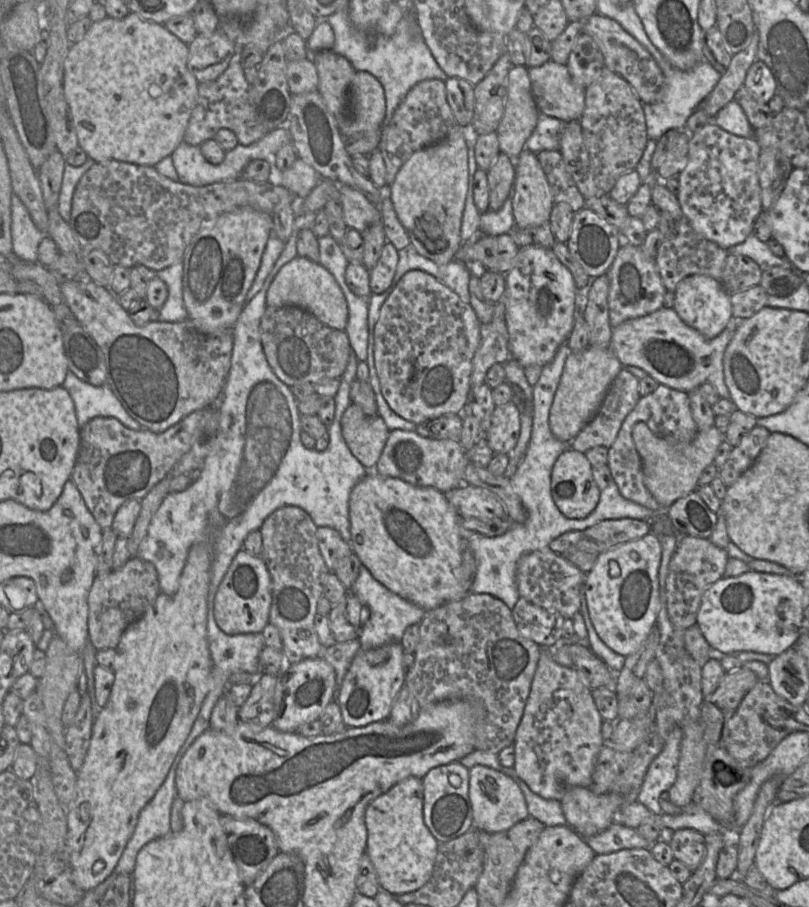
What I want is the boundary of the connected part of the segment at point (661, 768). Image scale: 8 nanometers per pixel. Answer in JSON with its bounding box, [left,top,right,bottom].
[637,726,683,815]

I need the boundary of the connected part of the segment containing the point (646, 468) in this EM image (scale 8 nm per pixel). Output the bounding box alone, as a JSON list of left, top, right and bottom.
[632,422,724,508]

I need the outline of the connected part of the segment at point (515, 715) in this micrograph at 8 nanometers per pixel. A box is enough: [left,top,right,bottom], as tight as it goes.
[405,593,542,754]

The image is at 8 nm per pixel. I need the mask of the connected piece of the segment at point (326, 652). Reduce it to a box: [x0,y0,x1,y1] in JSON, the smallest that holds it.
[322,640,361,701]

